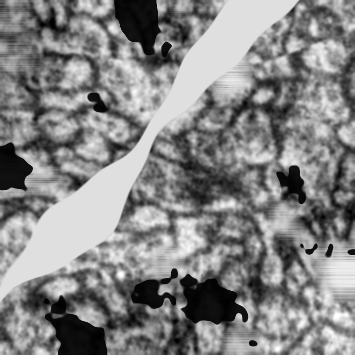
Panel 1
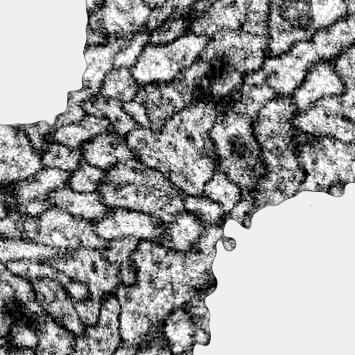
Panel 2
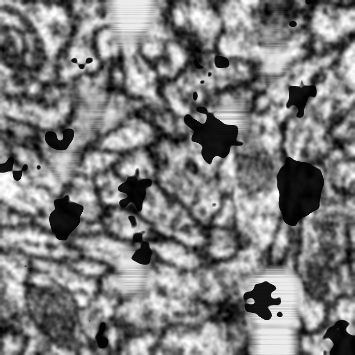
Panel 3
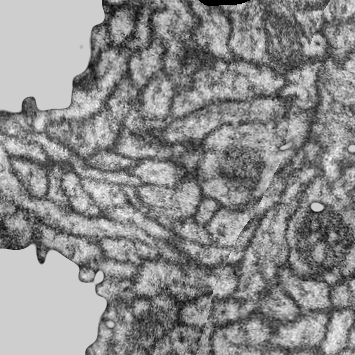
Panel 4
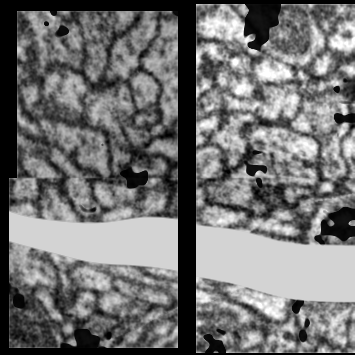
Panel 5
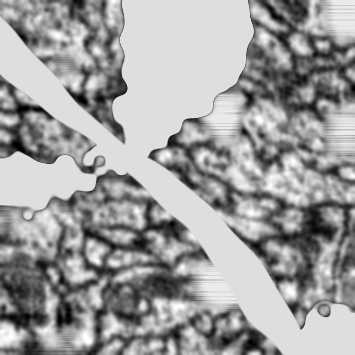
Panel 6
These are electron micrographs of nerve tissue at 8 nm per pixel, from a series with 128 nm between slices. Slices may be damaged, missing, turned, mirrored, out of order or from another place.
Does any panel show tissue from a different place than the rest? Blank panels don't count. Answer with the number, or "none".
none

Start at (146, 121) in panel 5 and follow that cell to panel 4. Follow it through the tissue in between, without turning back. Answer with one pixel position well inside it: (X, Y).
(158, 94)

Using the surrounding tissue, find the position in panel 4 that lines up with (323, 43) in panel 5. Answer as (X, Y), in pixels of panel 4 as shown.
(327, 25)

